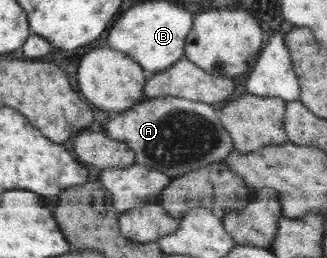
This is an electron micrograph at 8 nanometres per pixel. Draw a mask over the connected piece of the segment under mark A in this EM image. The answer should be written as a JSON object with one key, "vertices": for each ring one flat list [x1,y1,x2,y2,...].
{"vertices":[[180,96,145,98,126,111,110,115,105,128,110,139,125,143,135,153,135,163,165,173,171,180,211,163,224,162,234,150,212,105]]}

